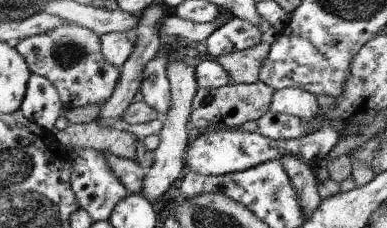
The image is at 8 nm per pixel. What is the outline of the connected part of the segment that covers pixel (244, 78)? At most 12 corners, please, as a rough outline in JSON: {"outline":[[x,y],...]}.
{"outline":[[271,46],[248,50],[216,57],[233,83],[252,84]]}

